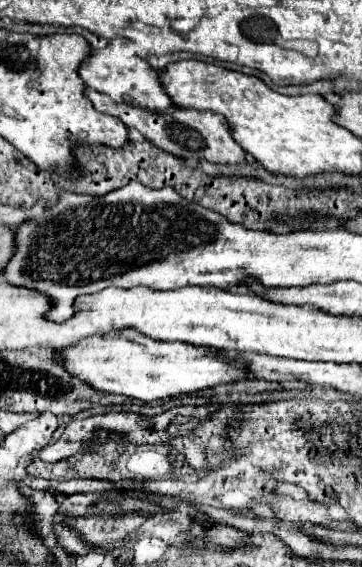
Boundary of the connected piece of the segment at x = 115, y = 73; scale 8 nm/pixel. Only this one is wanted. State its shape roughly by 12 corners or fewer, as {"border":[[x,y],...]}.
{"border":[[125,40],[81,62],[89,88],[155,112],[173,106]]}

